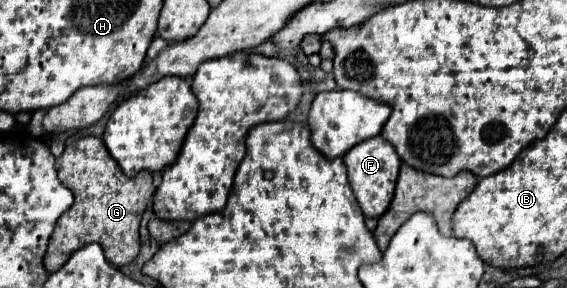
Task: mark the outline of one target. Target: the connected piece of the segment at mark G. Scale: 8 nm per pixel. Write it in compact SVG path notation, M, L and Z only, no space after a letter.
M84 136L78 142L64 148L64 156L58 158L58 178L72 190L74 204L56 222L54 234L44 256L48 272L60 270L68 258L86 244L98 242L106 260L120 268L130 264L140 252L140 220L154 196L154 184L150 172L140 172L136 178L128 178L106 150L104 142L94 136Z

